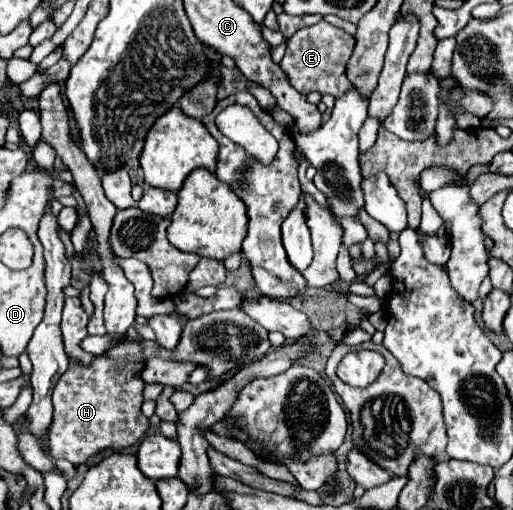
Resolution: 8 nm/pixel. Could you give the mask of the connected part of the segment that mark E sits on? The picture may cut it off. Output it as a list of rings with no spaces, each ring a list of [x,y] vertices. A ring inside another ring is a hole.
[[[320,21],[312,27],[300,29],[298,33],[294,33],[294,37],[288,39],[286,55],[280,67],[284,69],[290,85],[302,95],[318,91],[322,95],[342,97],[342,93],[346,93],[346,89],[352,87],[352,83],[346,77],[346,63],[352,55],[352,49],[354,49],[352,35],[338,27],[328,25],[326,21]]]

